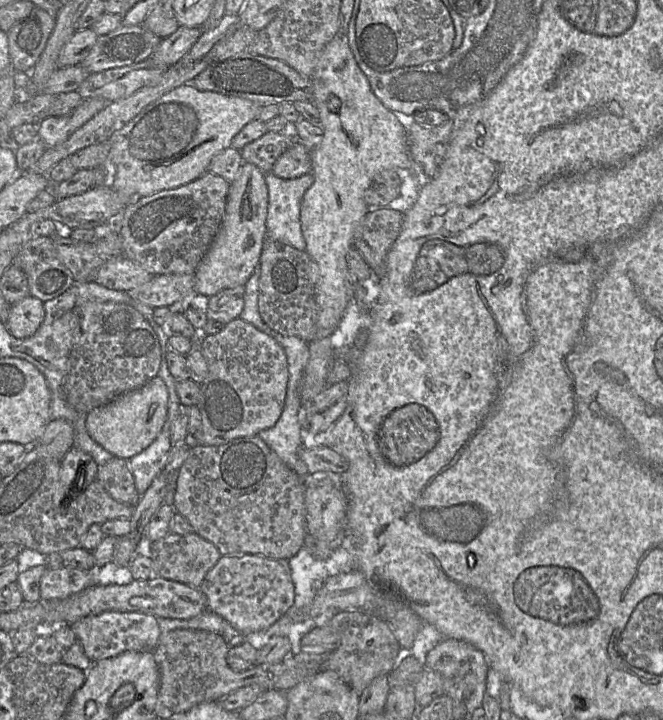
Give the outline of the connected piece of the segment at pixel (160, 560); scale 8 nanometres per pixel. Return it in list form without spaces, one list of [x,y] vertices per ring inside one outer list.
[[[168,533],[164,538],[151,543],[150,558],[154,576],[199,588],[207,572],[217,563],[221,554],[217,547],[196,533],[179,535]]]

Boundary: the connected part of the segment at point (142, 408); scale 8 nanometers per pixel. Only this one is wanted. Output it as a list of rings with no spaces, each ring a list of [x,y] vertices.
[[[155,376],[144,386],[126,392],[110,403],[86,414],[90,437],[113,457],[129,460],[145,450],[161,432],[168,412],[169,392],[164,381]]]

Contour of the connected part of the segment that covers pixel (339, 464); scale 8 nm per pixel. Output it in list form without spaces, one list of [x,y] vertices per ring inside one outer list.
[[[299,446],[299,456],[305,463],[308,474],[335,472],[341,474],[349,467],[348,461],[326,446]]]

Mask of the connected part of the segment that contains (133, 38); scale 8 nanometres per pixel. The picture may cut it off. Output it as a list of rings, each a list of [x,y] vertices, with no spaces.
[[[122,25],[118,29],[99,36],[88,56],[79,64],[89,74],[108,69],[141,63],[153,56],[163,39],[141,25]]]

